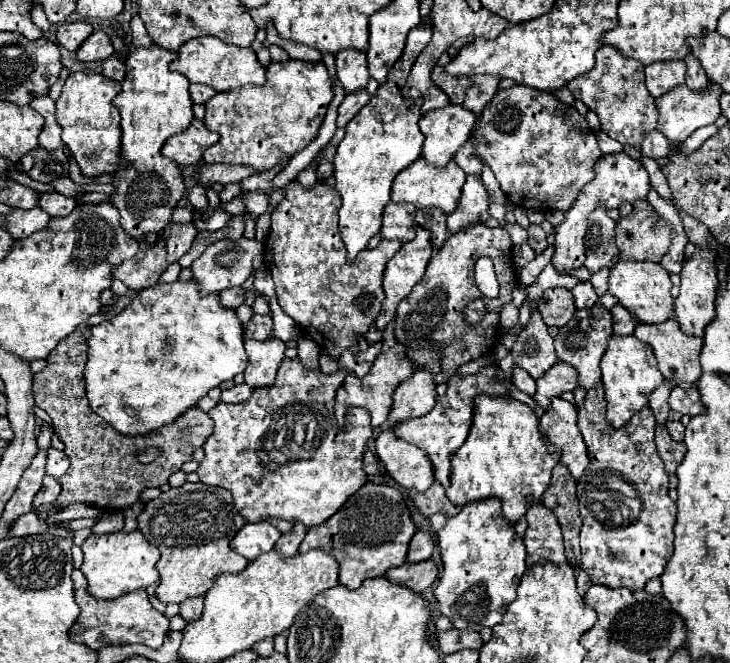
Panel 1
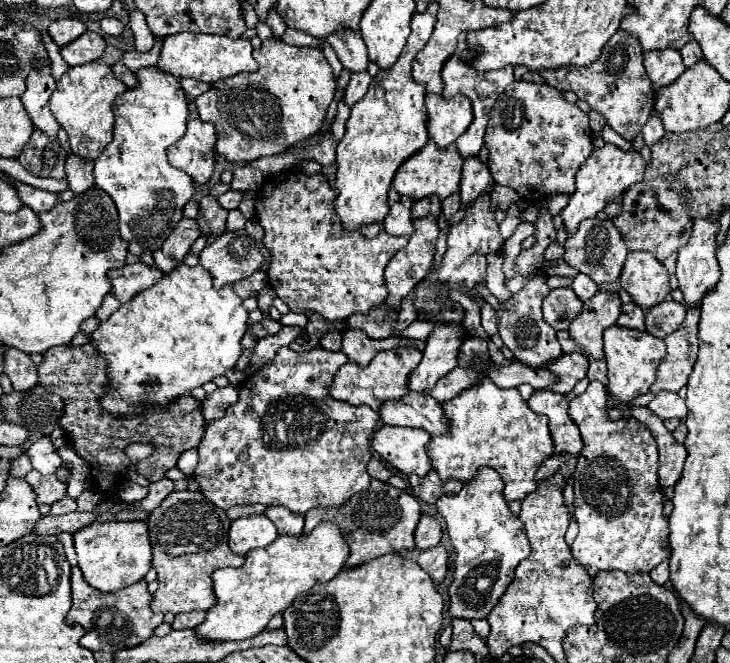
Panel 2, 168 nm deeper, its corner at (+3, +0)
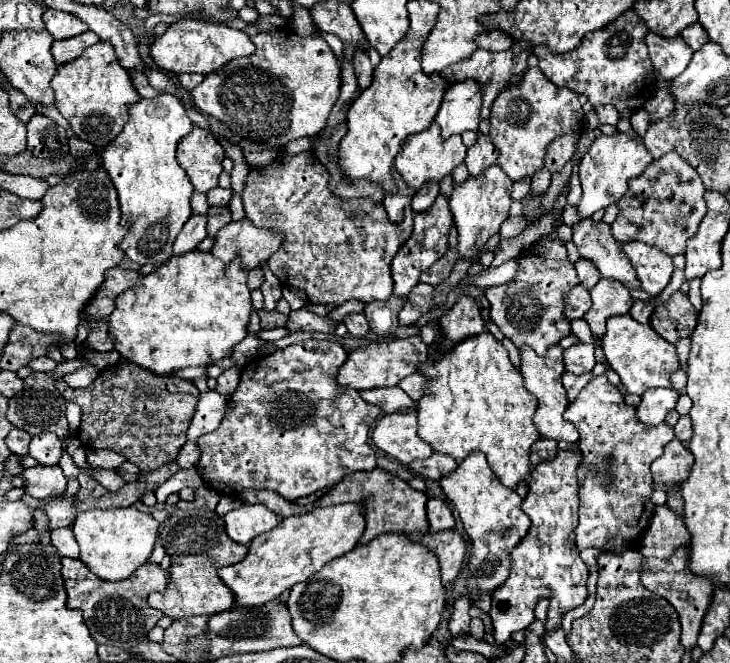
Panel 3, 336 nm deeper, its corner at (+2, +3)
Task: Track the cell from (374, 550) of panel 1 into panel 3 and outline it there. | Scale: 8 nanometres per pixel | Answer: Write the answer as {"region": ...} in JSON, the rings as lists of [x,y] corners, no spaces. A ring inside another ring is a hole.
{"region":[[[376,467],[372,471],[356,471],[340,481],[326,497],[316,501],[316,505],[338,505],[338,503],[364,503],[366,507],[366,531],[360,543],[370,543],[374,537],[386,531],[398,533],[414,533],[414,531],[428,531],[428,517],[426,517],[426,493],[412,489],[404,479],[390,475],[388,471]]]}

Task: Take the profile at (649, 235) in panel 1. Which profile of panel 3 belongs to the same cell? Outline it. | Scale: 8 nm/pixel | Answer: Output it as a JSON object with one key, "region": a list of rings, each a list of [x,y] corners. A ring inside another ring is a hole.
{"region":[[[666,153],[654,159],[640,177],[630,181],[628,193],[618,201],[620,213],[612,223],[612,235],[620,243],[642,241],[668,255],[684,253],[686,241],[698,231],[706,215],[704,191],[700,175],[678,153]]]}

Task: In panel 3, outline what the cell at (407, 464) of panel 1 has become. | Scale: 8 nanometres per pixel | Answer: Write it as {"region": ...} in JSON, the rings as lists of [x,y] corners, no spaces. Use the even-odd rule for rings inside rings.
{"region":[[[412,409],[380,417],[372,441],[378,449],[406,465],[414,459],[426,459],[432,455],[432,447],[418,437],[418,421]]]}

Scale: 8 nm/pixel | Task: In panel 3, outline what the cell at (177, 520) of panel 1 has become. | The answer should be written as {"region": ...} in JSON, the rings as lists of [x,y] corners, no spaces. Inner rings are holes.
{"region":[[[178,493],[168,495],[166,509],[174,511],[174,517],[170,517],[160,529],[160,541],[164,543],[166,553],[172,557],[172,565],[170,565],[172,579],[166,591],[150,593],[148,603],[174,621],[192,615],[212,617],[230,611],[234,605],[234,597],[232,591],[220,581],[218,569],[244,559],[248,547],[232,541],[226,535],[224,521],[220,515],[210,511],[182,511],[174,505],[178,499],[180,499]]]}

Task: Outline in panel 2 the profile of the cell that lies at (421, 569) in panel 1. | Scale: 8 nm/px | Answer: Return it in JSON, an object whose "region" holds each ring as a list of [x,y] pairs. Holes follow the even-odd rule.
{"region":[[[435,546],[429,550],[407,550],[401,552],[403,558],[409,558],[413,562],[417,562],[431,578],[435,584],[441,584],[445,574],[447,574],[447,552],[443,546]]]}

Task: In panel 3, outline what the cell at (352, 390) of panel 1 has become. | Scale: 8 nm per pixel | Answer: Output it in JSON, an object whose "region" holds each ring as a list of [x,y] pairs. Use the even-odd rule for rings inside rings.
{"region":[[[420,335],[392,339],[382,343],[370,343],[364,349],[356,349],[348,353],[348,359],[338,371],[338,385],[352,387],[352,389],[374,389],[374,387],[394,387],[404,377],[416,373],[418,363],[428,359],[428,345],[420,339]],[[390,343],[390,345],[388,345]]]}

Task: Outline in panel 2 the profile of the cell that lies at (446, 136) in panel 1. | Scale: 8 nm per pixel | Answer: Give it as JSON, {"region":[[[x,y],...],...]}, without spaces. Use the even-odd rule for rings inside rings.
{"region":[[[427,96],[427,132],[429,140],[437,144],[437,148],[447,148],[453,144],[471,124],[473,112],[467,96],[455,96],[445,100],[443,96]]]}

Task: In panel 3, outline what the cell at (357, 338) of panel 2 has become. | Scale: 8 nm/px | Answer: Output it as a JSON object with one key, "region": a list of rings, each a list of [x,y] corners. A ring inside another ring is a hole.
{"region":[[[350,313],[350,315],[344,317],[342,323],[348,327],[348,331],[350,331],[354,337],[364,337],[366,331],[370,329],[363,313]]]}

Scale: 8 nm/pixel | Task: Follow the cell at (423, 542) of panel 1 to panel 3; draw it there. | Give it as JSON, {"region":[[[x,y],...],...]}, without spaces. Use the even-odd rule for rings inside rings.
{"region":[[[430,499],[428,501],[428,521],[430,521],[430,531],[452,529],[454,515],[452,515],[450,503],[444,499]]]}

